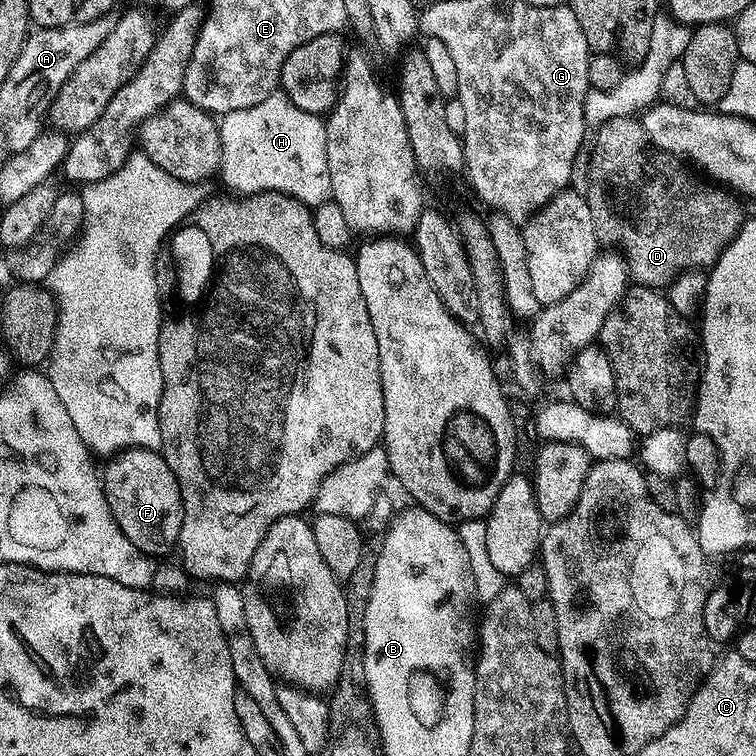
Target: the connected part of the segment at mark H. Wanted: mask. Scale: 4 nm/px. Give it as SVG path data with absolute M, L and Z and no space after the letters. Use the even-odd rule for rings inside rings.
M273 94L262 98L262 102L258 102L249 108L239 108L233 112L223 113L219 117L220 126L220 170L219 179L224 179L224 184L229 188L229 193L239 194L241 197L255 196L257 193L280 193L283 196L292 197L300 201L301 204L309 206L320 206L329 199L332 187L330 186L330 174L328 173L328 163L326 162L326 130L324 129L325 121L316 117L315 111L303 112L302 109L294 106L288 101L287 96L283 94Z

